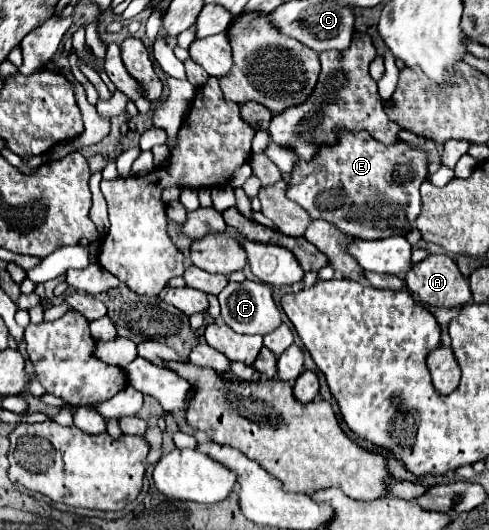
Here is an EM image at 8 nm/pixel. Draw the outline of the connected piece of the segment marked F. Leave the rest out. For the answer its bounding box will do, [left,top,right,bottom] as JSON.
[219,279,281,335]

